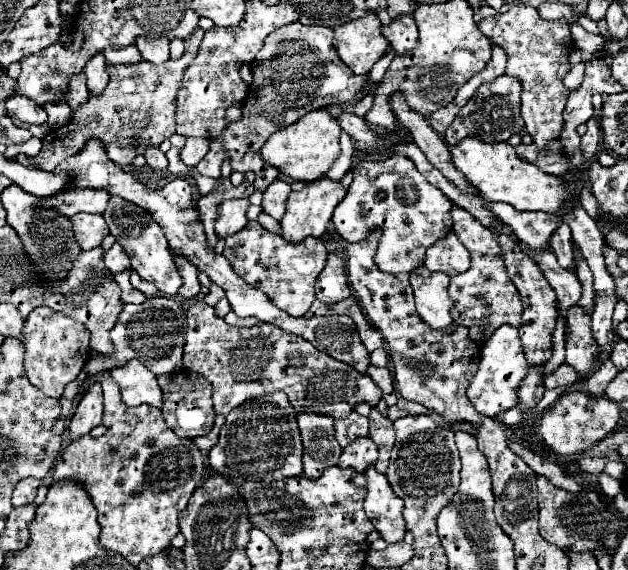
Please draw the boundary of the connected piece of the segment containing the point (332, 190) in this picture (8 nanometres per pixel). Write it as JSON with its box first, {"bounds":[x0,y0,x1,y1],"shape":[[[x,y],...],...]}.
{"bounds":[279,177,345,243],"shape":[[[321,177],[313,183],[309,183],[305,189],[301,191],[291,191],[289,193],[289,199],[287,199],[287,209],[285,209],[285,215],[283,219],[279,221],[281,225],[281,237],[287,239],[289,243],[299,243],[301,239],[313,235],[313,237],[321,237],[331,221],[331,215],[333,215],[333,209],[335,205],[339,205],[345,197],[345,189],[341,187],[339,181],[331,181],[327,177]]]}

